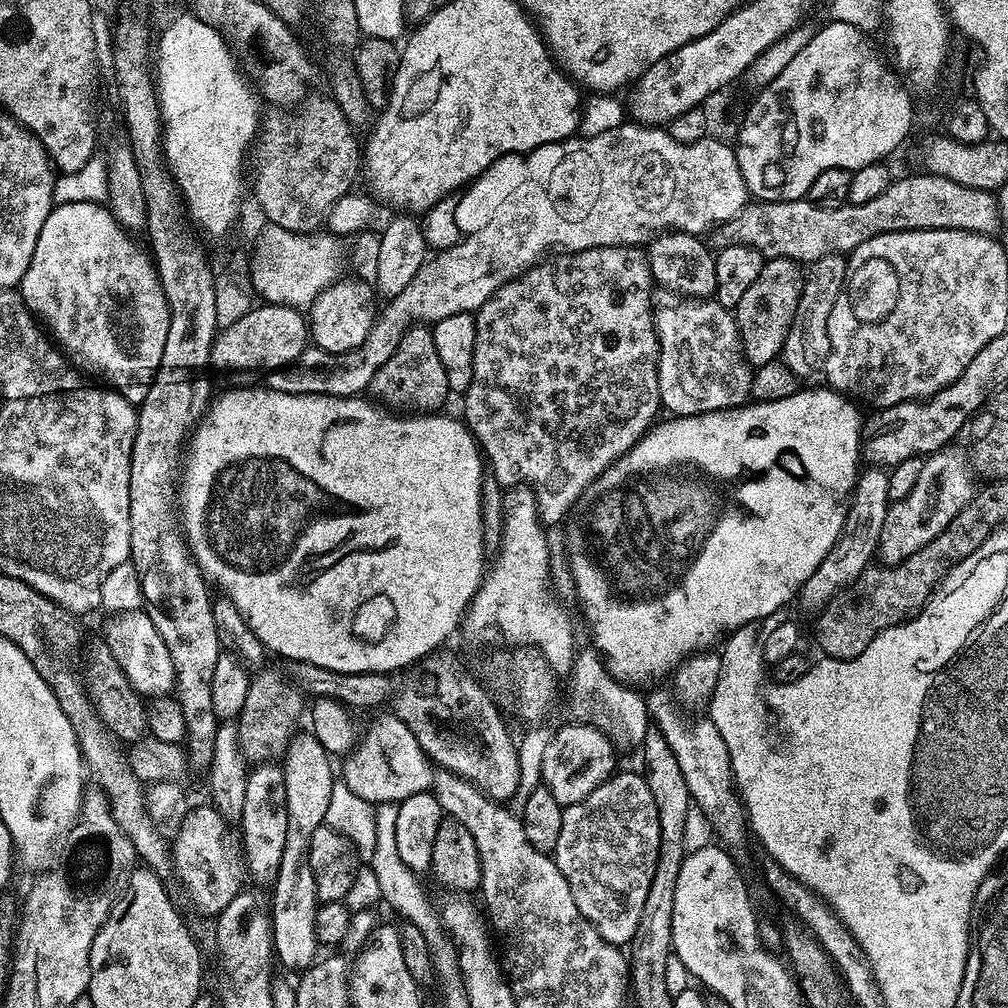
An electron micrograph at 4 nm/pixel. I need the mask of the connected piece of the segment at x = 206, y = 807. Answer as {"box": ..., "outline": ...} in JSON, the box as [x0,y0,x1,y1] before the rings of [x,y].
{"box":[172,802,246,918],"outline":[[[204,802],[197,808],[189,807],[182,818],[182,826],[172,844],[177,877],[188,888],[191,903],[209,918],[220,915],[242,891],[240,879],[245,879],[246,869],[239,843],[228,845],[229,821],[211,803]]]}

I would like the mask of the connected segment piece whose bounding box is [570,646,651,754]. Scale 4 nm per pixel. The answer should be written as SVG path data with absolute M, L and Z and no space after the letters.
M594 646L581 647L577 651L570 679L578 686L574 690L573 716L577 723L601 729L617 753L624 754L643 747L646 730L651 725L647 699L642 694L640 696L631 685L615 679L608 671L605 659Z

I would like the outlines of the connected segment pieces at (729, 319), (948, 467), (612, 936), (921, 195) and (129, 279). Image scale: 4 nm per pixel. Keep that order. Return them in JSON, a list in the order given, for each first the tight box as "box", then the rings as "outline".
[{"box":[652,290,753,417],"outline":[[[656,290],[652,297],[652,325],[656,330],[658,386],[660,403],[669,408],[673,417],[700,416],[704,412],[722,412],[725,408],[741,407],[749,399],[753,373],[740,351],[740,335],[735,315],[715,298],[680,296],[677,292]]]},{"box":[878,446,978,564],"outline":[[[949,446],[939,452],[931,453],[922,466],[922,474],[914,490],[902,500],[889,503],[886,523],[882,526],[882,538],[878,556],[885,564],[897,564],[910,554],[918,554],[926,542],[934,542],[938,534],[954,522],[954,518],[967,506],[978,491],[978,484],[972,481],[974,475],[973,465],[969,457],[964,456],[956,449]]]},{"box":[554,771,660,946],"outline":[[[617,771],[609,776],[606,782],[599,784],[586,798],[567,805],[562,814],[562,830],[558,830],[558,842],[554,859],[562,878],[570,886],[570,894],[574,894],[574,906],[578,906],[580,915],[585,916],[592,928],[598,932],[600,937],[608,944],[617,946],[631,945],[634,938],[634,930],[638,930],[638,918],[642,918],[642,906],[646,903],[646,894],[650,894],[650,882],[654,878],[654,866],[658,862],[658,846],[660,845],[660,827],[658,826],[658,806],[654,806],[654,794],[650,794],[647,779],[639,771],[623,772]]]},{"box":[734,175,1002,266],"outline":[[[920,175],[904,176],[901,180],[900,177],[893,179],[892,185],[882,194],[878,194],[878,198],[870,198],[870,202],[862,202],[861,204],[847,203],[840,208],[819,208],[811,204],[807,198],[794,201],[753,203],[734,221],[734,227],[736,227],[735,243],[754,247],[769,260],[786,258],[807,266],[826,254],[851,254],[858,246],[862,246],[862,242],[870,242],[870,238],[878,238],[878,234],[953,228],[954,230],[977,232],[983,236],[995,237],[997,235],[996,231],[1002,226],[1000,201],[989,189],[967,188],[941,176]]]},{"box":[18,204,170,406],"outline":[[[57,204],[46,222],[42,222],[42,234],[38,234],[34,258],[30,258],[26,274],[22,274],[18,291],[37,321],[43,322],[46,328],[48,323],[47,331],[51,339],[64,353],[71,367],[77,370],[88,368],[89,377],[101,376],[104,379],[101,381],[112,391],[133,406],[139,406],[146,398],[162,362],[162,350],[170,330],[170,310],[155,271],[131,240],[129,233],[117,223],[104,204]]]}]

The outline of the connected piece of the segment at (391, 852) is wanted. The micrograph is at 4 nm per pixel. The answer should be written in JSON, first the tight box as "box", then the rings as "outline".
{"box":[368,803,442,944],"outline":[[[382,803],[375,807],[375,829],[377,831],[377,841],[374,846],[374,854],[368,861],[368,866],[377,875],[378,888],[383,903],[394,908],[411,927],[419,930],[428,943],[436,944],[442,930],[439,919],[434,908],[431,908],[426,894],[418,882],[417,873],[408,869],[406,864],[398,858],[398,851],[395,839],[396,817],[398,815],[398,805],[394,803]]]}

